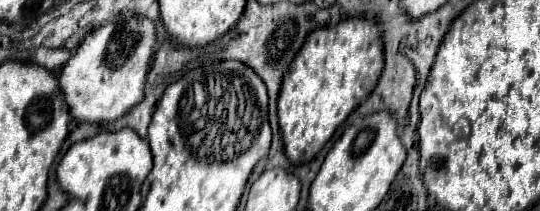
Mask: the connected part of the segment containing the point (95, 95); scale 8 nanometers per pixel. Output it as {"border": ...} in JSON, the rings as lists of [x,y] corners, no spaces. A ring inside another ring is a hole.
{"border":[[[143,18],[111,20],[93,30],[79,44],[77,52],[61,68],[59,86],[75,122],[103,124],[119,120],[129,108],[141,102],[147,72],[151,68],[155,30],[153,22]]]}

